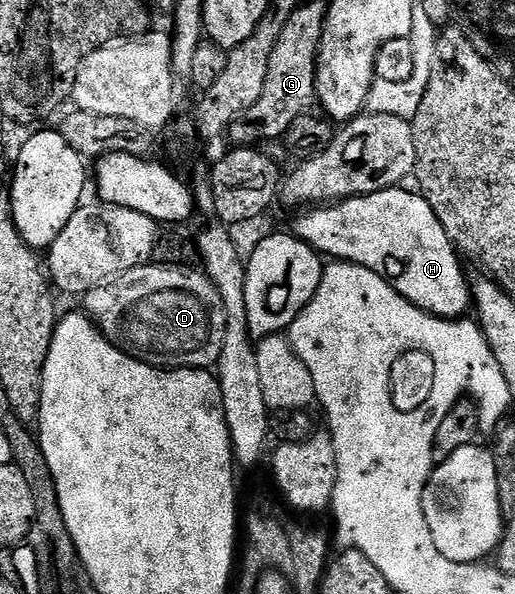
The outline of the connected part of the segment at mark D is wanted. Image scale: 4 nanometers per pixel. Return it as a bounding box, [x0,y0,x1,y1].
[83,263,227,370]

